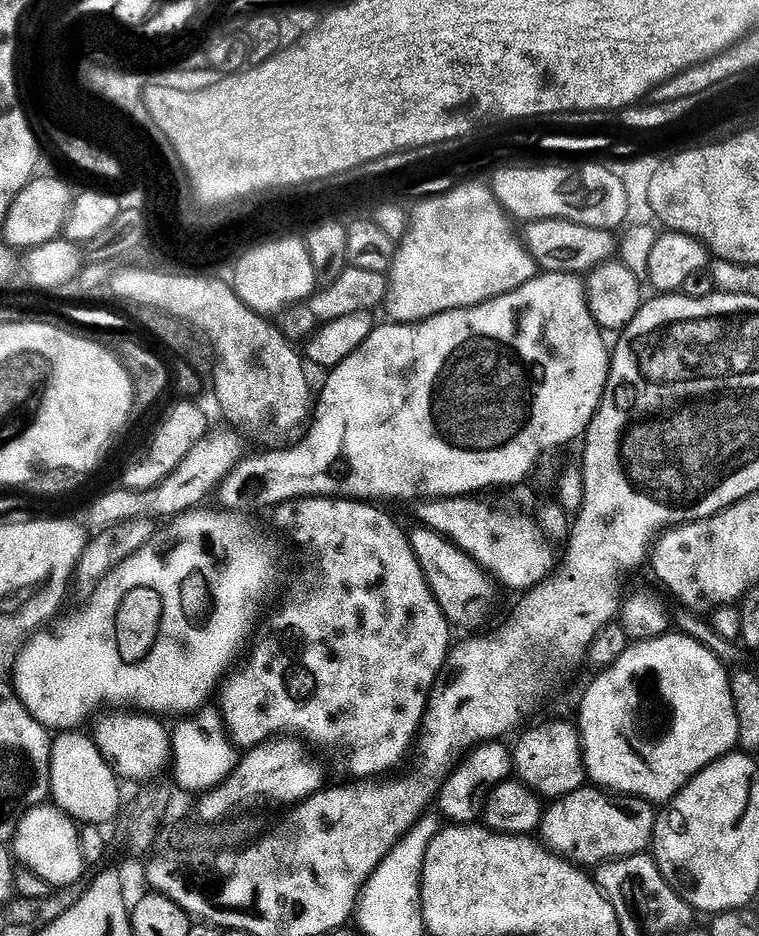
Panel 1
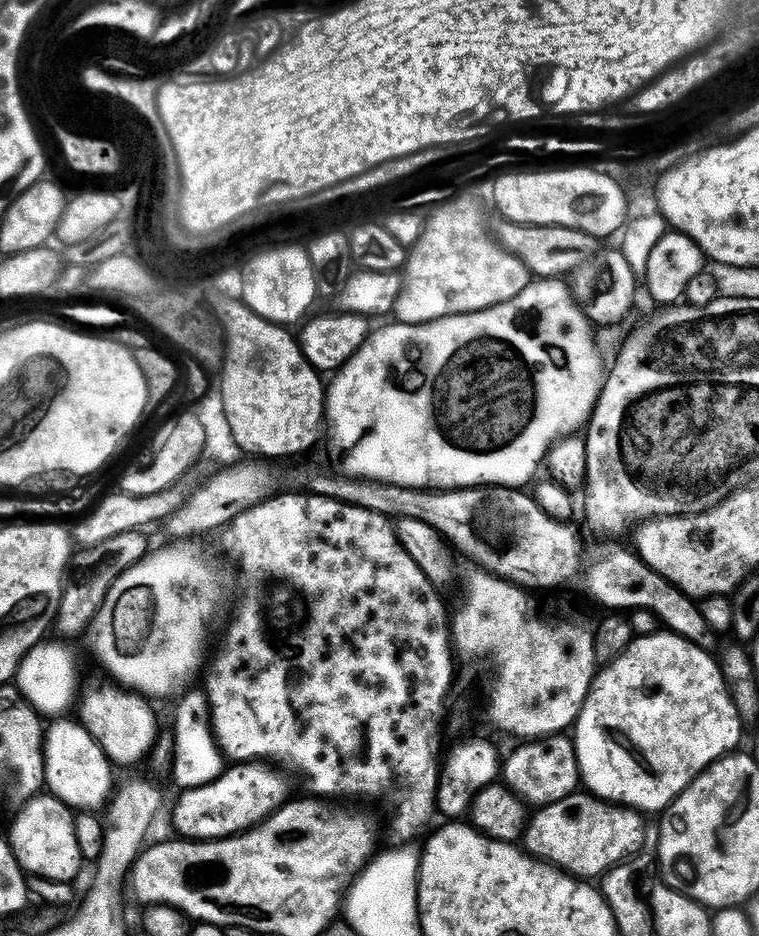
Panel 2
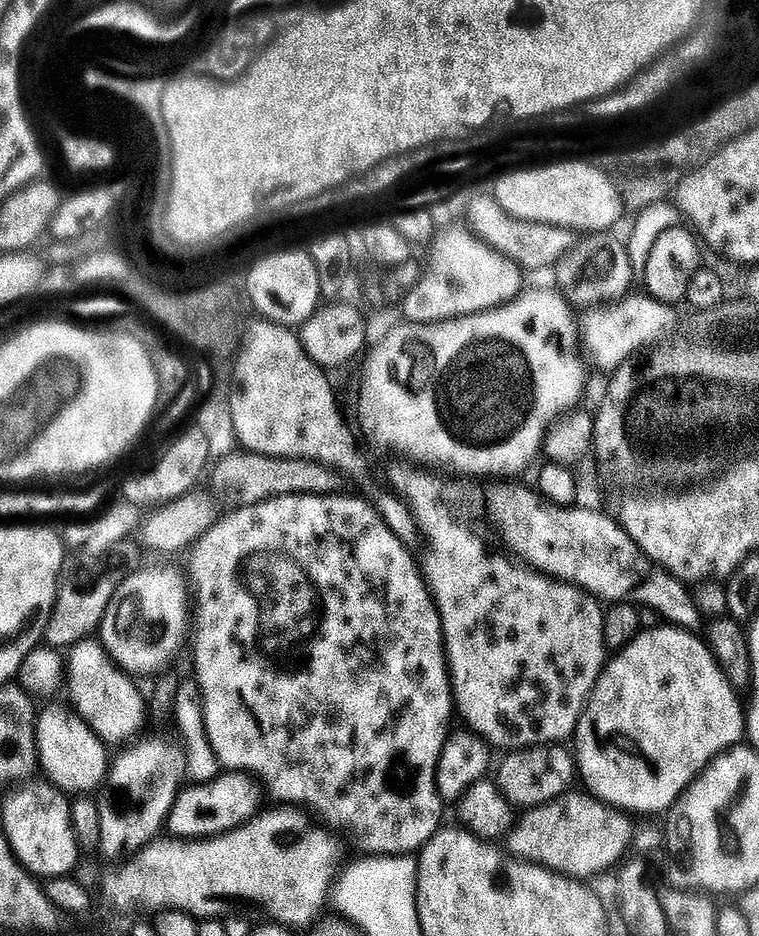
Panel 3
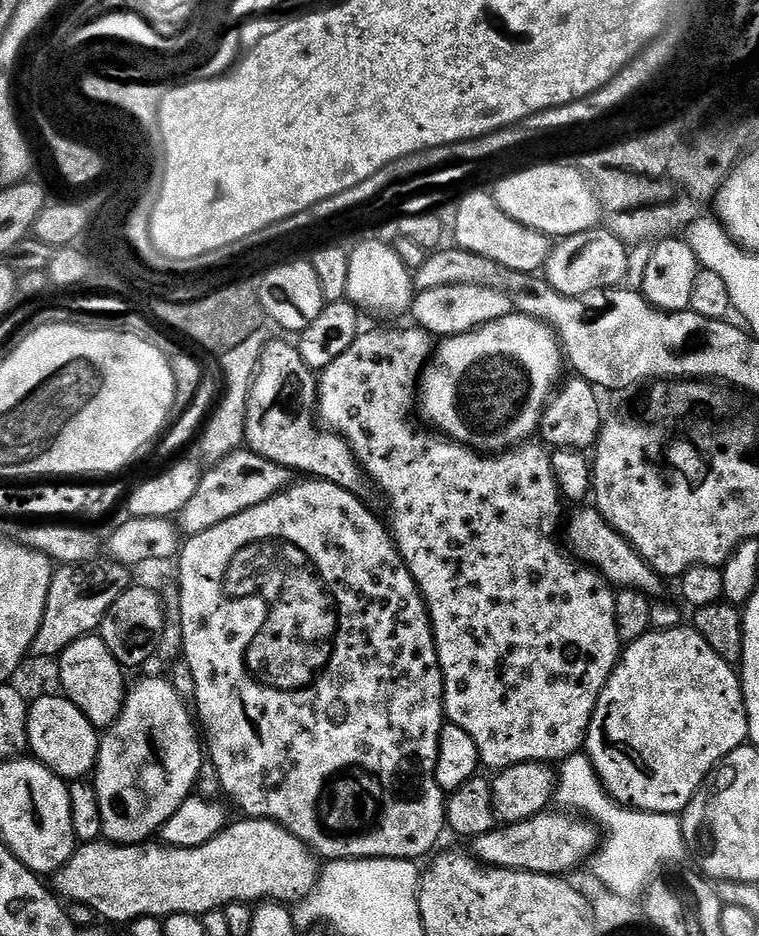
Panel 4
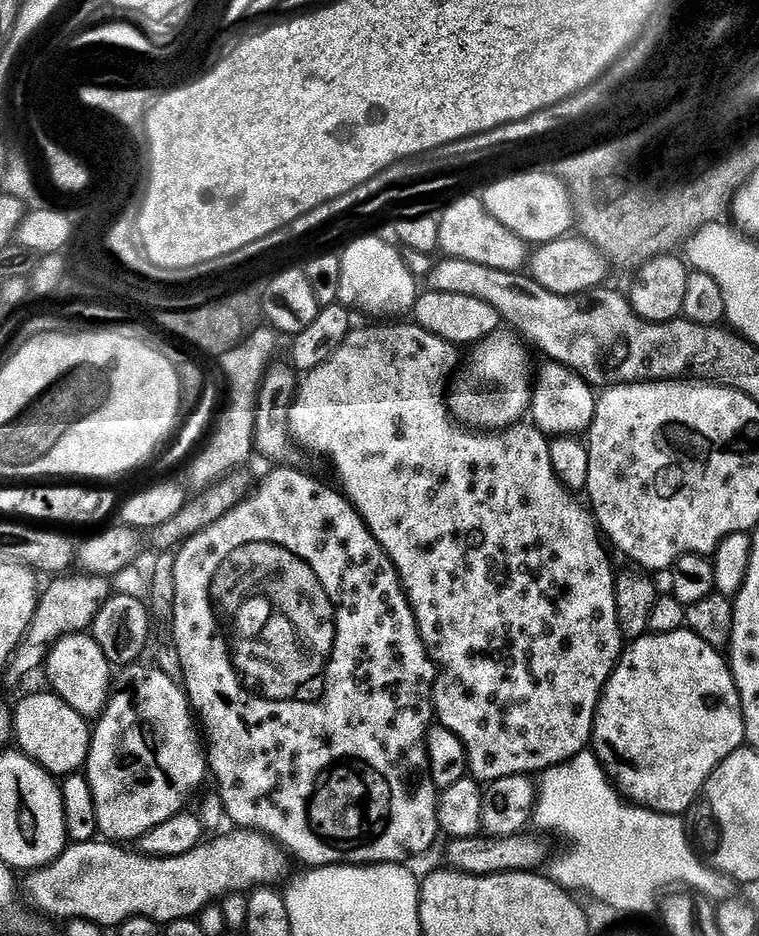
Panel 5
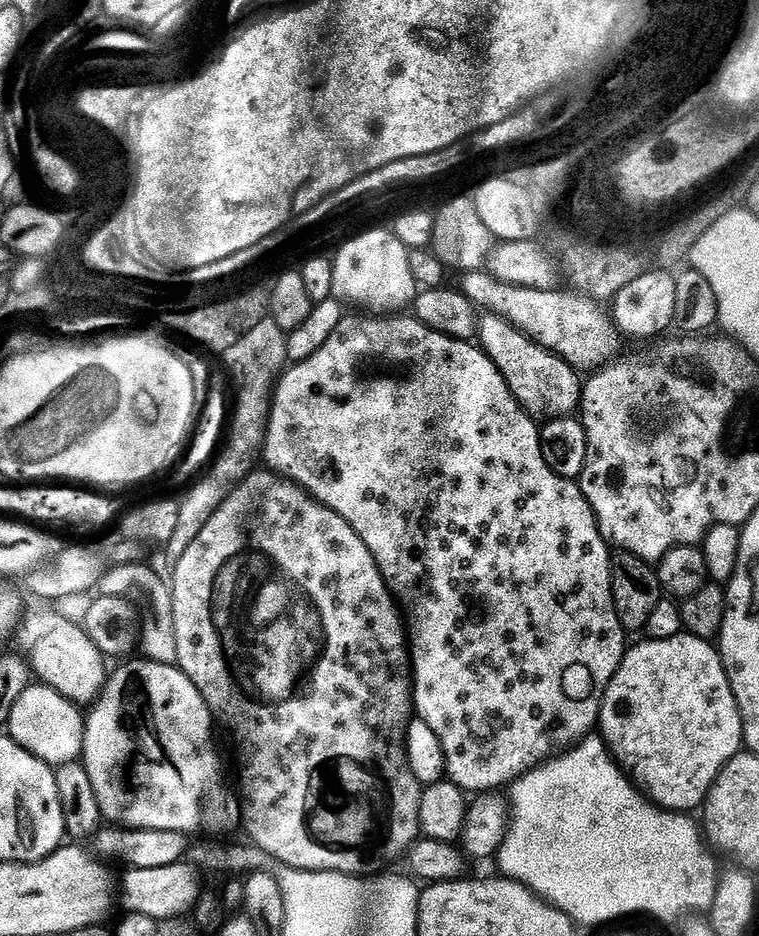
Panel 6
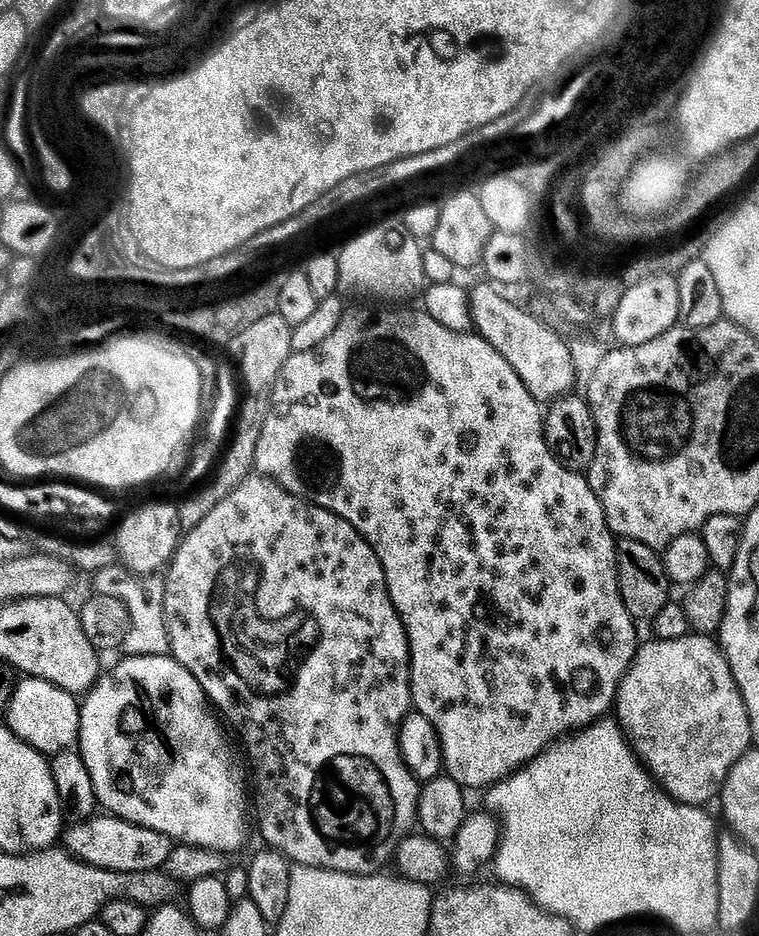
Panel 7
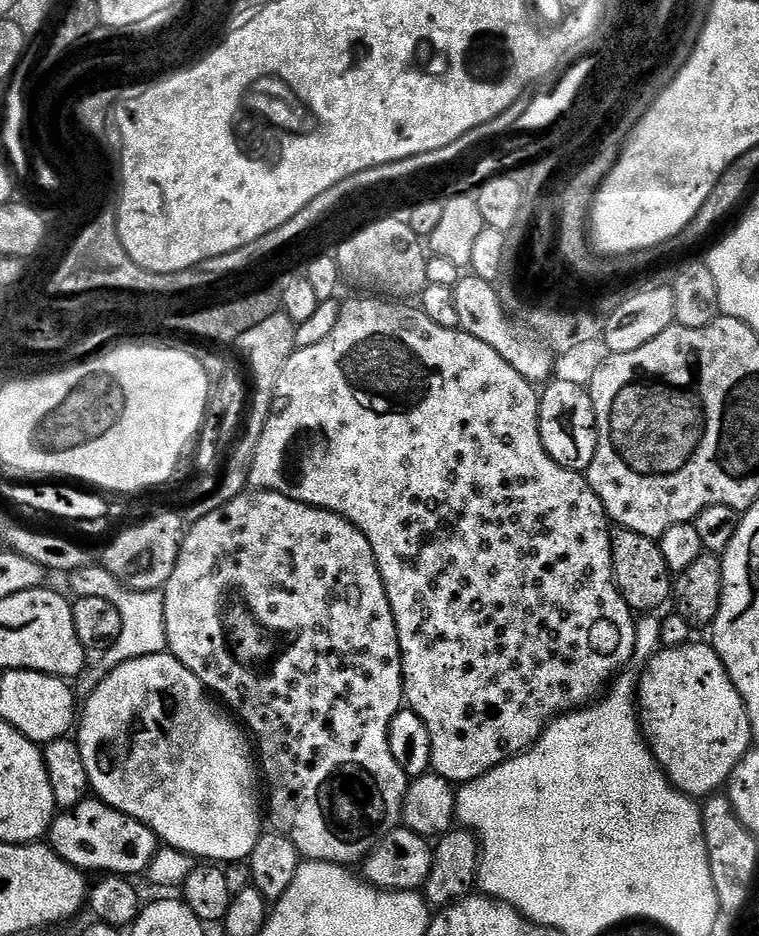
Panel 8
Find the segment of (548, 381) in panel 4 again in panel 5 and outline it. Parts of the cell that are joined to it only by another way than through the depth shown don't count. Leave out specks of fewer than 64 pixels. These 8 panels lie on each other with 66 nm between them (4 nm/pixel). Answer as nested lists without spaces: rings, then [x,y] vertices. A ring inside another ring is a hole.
[[[488,336],[471,349],[472,361],[463,365],[464,373],[462,368],[446,400],[453,417],[461,425],[472,430],[503,430],[521,423],[529,415],[534,376],[531,371],[528,373],[525,345],[512,336]]]

